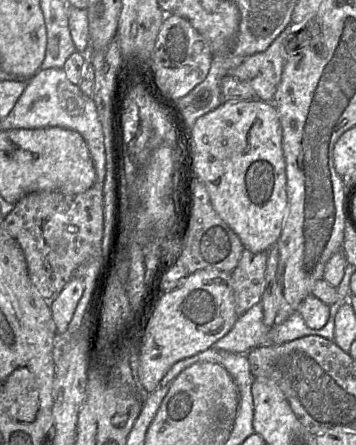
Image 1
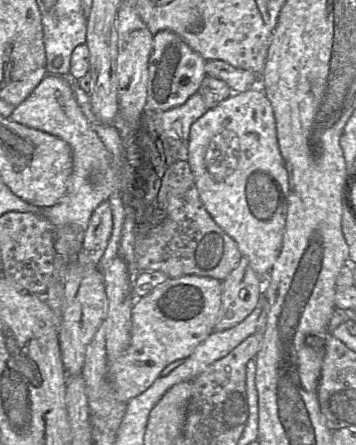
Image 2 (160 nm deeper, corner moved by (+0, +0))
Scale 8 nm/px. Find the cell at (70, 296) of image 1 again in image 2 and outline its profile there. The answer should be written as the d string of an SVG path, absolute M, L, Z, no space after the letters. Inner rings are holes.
M108 201L102 202L93 212L85 232L77 262L82 267L98 267L112 232L112 211Z

